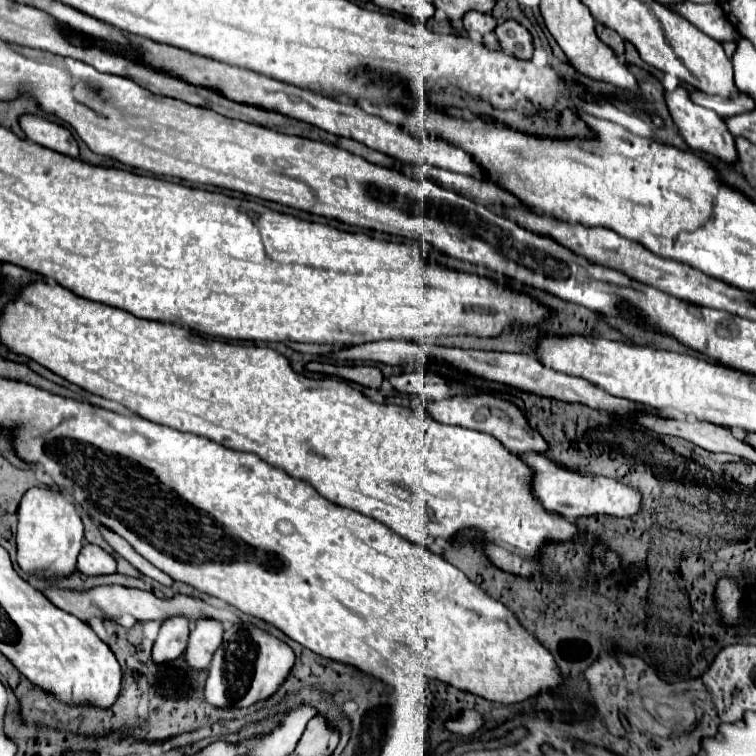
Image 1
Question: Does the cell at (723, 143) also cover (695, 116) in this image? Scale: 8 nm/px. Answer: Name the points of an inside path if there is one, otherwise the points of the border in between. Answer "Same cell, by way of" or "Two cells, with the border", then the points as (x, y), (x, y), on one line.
Same cell, by way of (720, 142), (714, 133), (702, 139)

